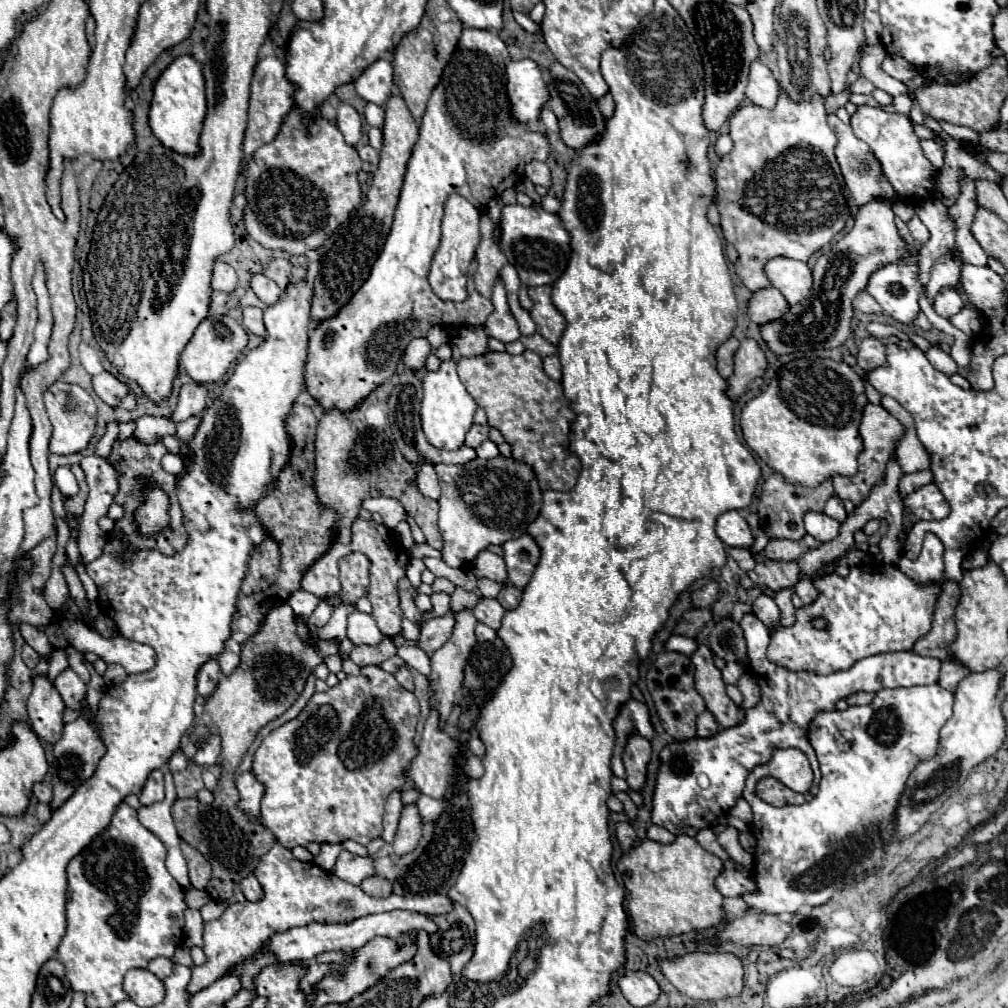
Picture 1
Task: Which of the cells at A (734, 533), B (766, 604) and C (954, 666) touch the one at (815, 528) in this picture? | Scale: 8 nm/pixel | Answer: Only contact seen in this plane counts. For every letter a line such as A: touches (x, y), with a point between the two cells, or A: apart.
A: apart
B: apart
C: apart

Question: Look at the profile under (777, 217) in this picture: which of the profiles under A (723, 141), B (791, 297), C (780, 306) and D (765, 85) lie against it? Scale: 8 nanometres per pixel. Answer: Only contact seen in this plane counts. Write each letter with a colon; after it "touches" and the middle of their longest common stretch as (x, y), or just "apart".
A: touches (733, 143)
B: touches (776, 257)
C: touches (761, 289)
D: touches (766, 107)

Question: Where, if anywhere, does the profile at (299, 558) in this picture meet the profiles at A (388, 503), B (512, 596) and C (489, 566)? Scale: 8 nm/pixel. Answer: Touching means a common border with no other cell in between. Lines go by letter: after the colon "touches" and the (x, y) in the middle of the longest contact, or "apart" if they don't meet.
A: apart
B: apart
C: apart

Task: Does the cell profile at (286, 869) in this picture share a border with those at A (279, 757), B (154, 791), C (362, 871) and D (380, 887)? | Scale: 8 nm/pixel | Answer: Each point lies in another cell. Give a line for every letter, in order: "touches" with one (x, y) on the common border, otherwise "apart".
A: touches (282, 845)
B: apart
C: touches (344, 879)
D: touches (372, 895)

